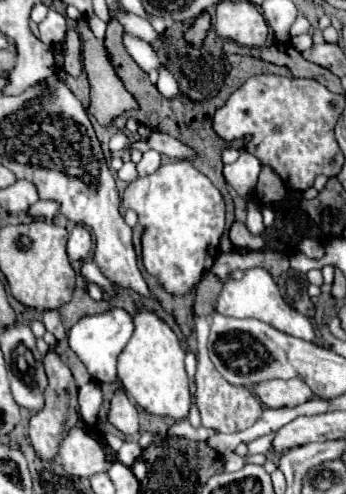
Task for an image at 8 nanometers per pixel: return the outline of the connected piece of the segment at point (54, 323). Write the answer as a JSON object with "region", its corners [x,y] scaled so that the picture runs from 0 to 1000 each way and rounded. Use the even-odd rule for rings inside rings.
{"region":[[[133,628],[127,640],[121,640],[121,652],[127,652],[133,668],[150,672],[162,684],[191,680],[191,668],[185,668],[185,660],[179,660],[179,648],[173,648],[168,628]]]}

